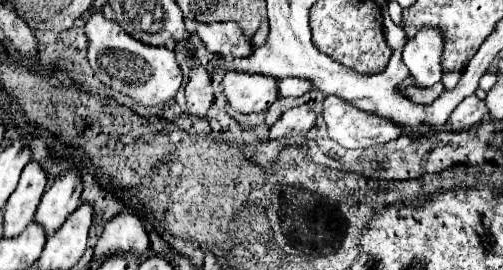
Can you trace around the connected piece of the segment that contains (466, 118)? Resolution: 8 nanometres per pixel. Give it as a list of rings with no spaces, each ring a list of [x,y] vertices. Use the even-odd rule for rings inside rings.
[[[473,94],[473,96],[467,96],[467,98],[455,108],[455,112],[453,112],[451,118],[449,118],[449,124],[453,126],[453,130],[467,130],[467,128],[479,124],[485,114],[487,114],[485,102],[479,100],[479,98]]]

